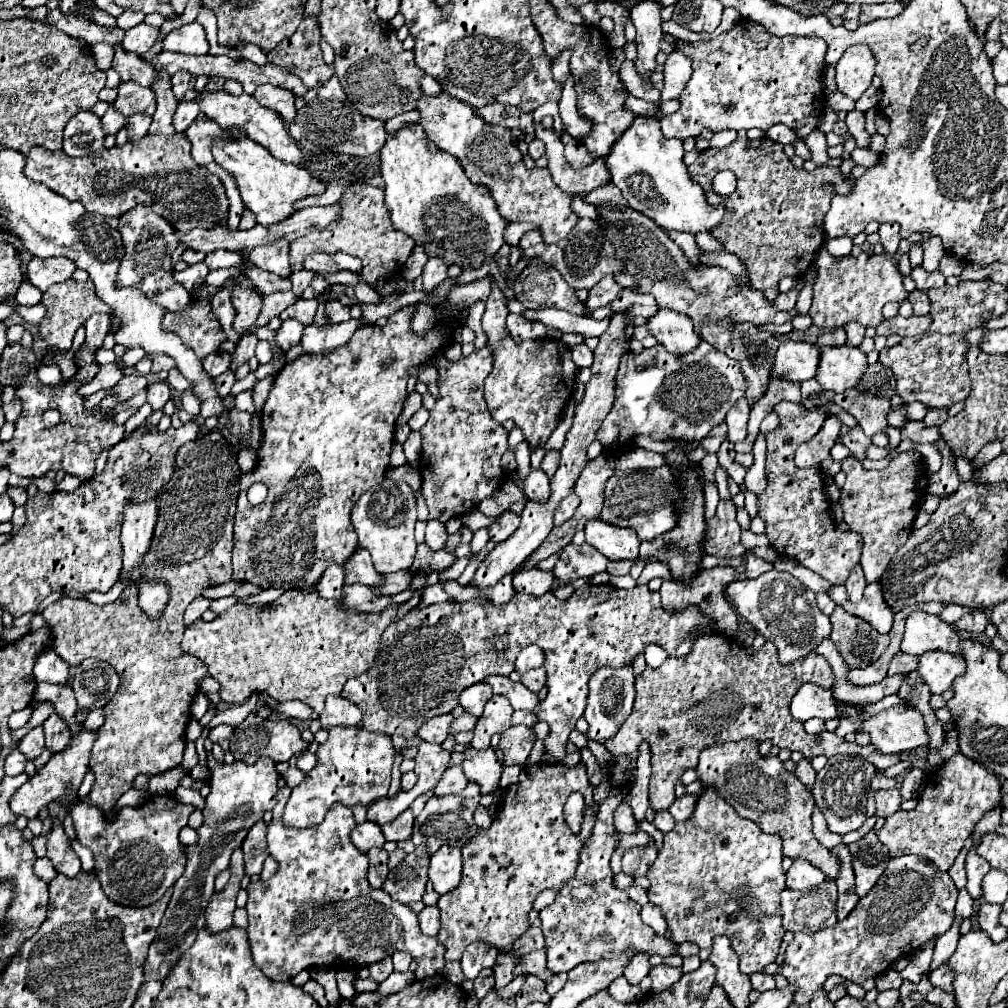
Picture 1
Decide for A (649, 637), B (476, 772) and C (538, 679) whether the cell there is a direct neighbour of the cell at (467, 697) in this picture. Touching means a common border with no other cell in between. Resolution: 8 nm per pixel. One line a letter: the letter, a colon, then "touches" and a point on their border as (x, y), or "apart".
A: touches (468, 687)
B: apart
C: apart

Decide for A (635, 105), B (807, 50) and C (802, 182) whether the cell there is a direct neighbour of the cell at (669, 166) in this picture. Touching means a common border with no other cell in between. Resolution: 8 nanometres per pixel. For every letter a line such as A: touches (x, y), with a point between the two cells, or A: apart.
A: touches (647, 115)
B: touches (664, 135)
C: touches (705, 197)

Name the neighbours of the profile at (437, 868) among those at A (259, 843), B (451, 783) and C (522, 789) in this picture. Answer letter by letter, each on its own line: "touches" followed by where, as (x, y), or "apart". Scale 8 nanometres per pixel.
A: apart
B: apart
C: touches (461, 875)

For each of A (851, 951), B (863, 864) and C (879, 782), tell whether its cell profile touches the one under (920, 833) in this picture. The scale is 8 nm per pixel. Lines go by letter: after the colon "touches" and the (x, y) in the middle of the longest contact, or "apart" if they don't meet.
A: touches (923, 857)
B: touches (883, 844)
C: apart

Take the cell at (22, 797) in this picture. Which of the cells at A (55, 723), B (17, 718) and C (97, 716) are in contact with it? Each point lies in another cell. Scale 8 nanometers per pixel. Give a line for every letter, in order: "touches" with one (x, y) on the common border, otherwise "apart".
A: touches (63, 748)
B: apart
C: touches (89, 729)

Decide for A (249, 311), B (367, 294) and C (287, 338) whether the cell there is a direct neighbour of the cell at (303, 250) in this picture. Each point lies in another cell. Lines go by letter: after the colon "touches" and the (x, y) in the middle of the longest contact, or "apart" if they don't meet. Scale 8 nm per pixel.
A: apart
B: touches (367, 283)
C: apart

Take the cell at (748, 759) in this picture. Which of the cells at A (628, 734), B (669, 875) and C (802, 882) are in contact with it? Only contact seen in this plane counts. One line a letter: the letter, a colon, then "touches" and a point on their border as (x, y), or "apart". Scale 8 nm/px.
A: touches (724, 743)
B: touches (747, 818)
C: touches (813, 865)

